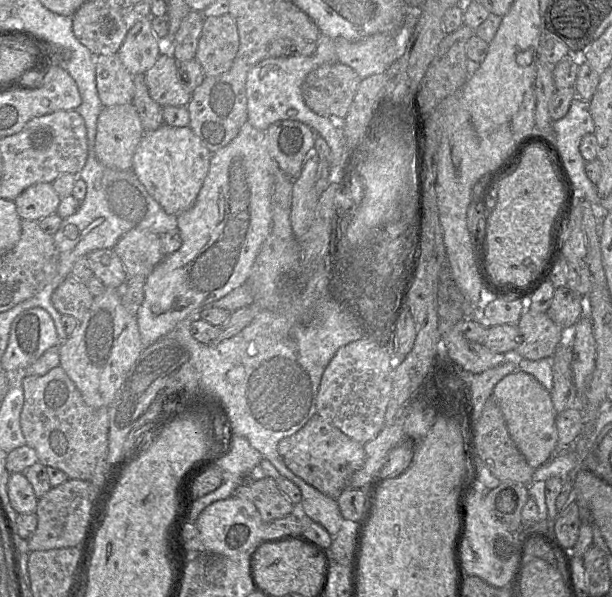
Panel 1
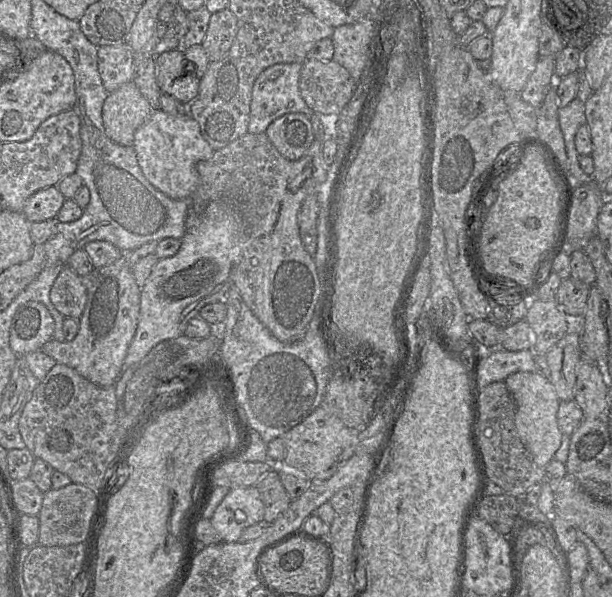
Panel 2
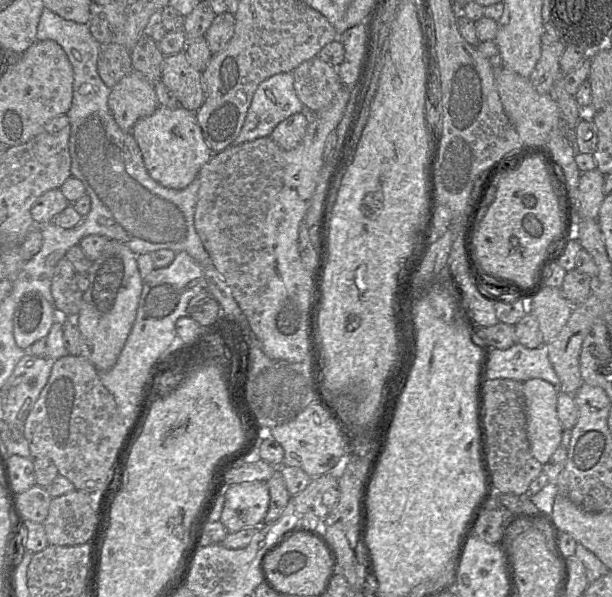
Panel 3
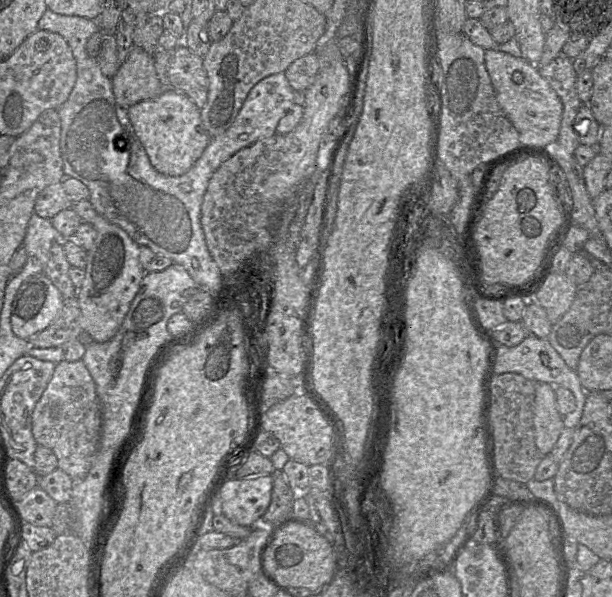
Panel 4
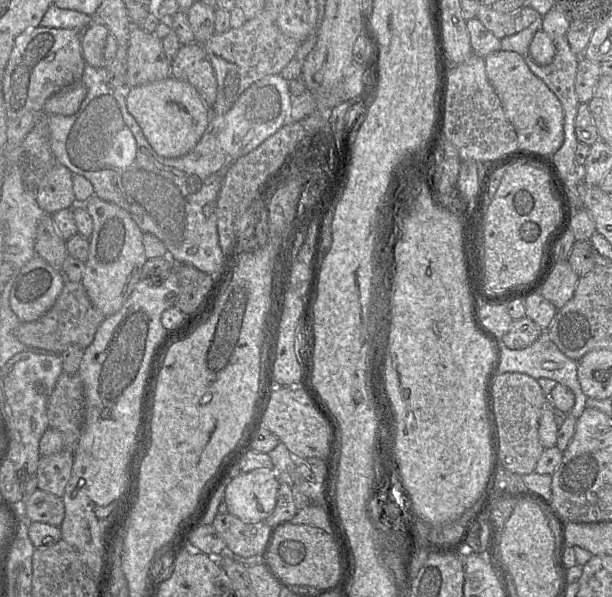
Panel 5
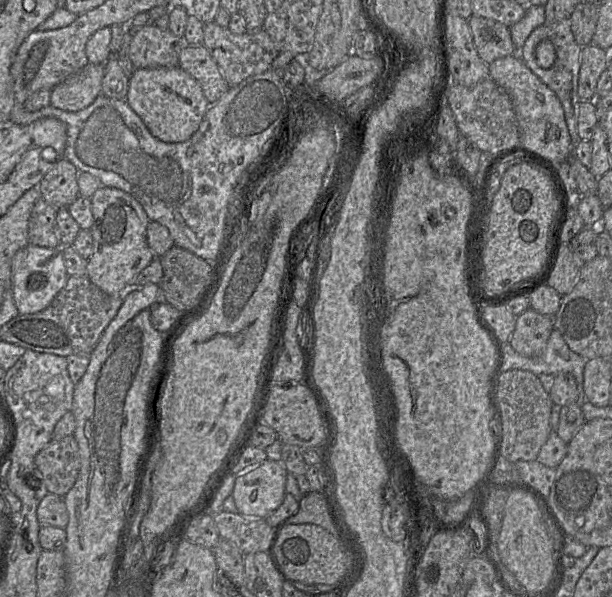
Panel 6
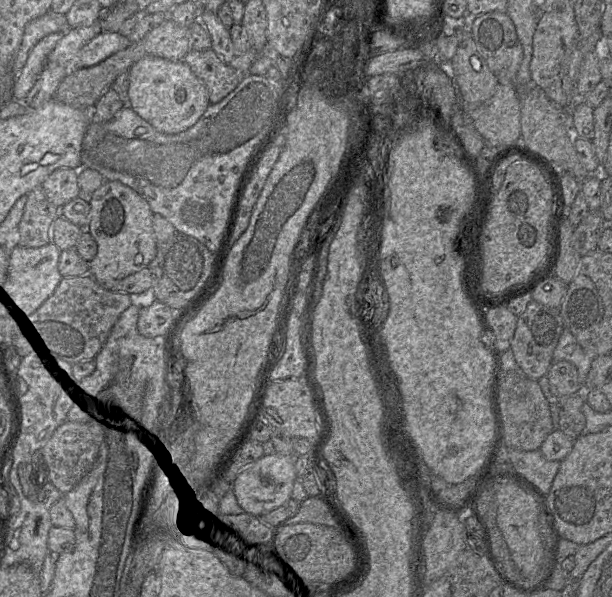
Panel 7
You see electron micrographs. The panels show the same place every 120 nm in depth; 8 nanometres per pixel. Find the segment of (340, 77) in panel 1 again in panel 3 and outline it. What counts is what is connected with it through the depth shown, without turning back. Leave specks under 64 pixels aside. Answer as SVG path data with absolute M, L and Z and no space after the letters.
M318 56L301 63L293 76L297 96L314 112L329 105L342 87L338 69Z

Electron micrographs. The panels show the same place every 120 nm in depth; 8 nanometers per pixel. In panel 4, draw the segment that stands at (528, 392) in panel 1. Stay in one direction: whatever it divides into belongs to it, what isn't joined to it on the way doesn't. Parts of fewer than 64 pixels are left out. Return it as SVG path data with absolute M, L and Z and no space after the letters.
M537 382L533 409L534 438L537 449L548 455L564 428L563 416L557 409L555 386Z

